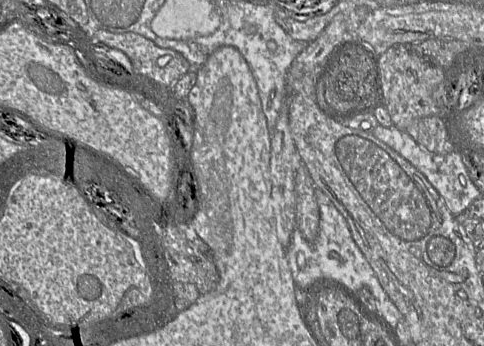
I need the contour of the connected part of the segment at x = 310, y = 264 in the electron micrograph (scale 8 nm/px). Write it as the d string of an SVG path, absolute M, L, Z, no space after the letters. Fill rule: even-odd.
M315 186L315 198L319 208L319 234L314 242L308 242L298 228L295 228L287 250L287 259L293 280L301 295L315 291L320 285L334 282L344 285L358 297L361 288L368 288L377 302L377 311L395 328L403 315L383 290L379 280L366 260L365 256L352 238L348 223L343 215L334 206L330 198ZM330 252L337 252L339 260L329 257Z

